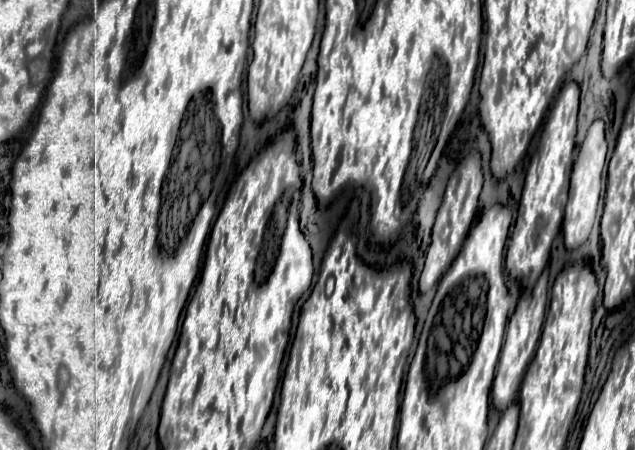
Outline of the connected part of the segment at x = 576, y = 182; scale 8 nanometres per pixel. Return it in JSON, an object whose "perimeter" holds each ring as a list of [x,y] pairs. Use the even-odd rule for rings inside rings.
{"perimeter":[[[594,120],[592,126],[588,128],[588,134],[584,142],[578,148],[578,156],[574,160],[572,176],[570,176],[570,192],[568,192],[568,202],[564,210],[564,222],[562,222],[562,234],[564,234],[564,244],[568,250],[578,248],[580,244],[586,242],[592,224],[596,220],[596,208],[598,208],[598,198],[600,198],[600,186],[602,186],[602,168],[604,168],[604,158],[606,158],[606,136],[604,136],[604,122]]]}

